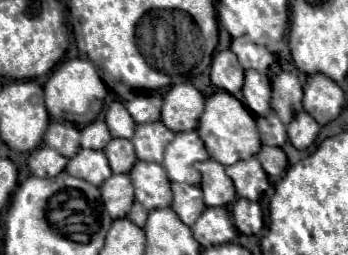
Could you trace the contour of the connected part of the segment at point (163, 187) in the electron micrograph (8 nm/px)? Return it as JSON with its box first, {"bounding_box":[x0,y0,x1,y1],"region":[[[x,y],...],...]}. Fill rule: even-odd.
{"bounding_box":[130,161,172,209],"region":[[[138,161],[130,171],[130,179],[136,191],[136,201],[144,205],[144,209],[162,209],[172,203],[170,181],[164,173],[164,167],[158,163]]]}

